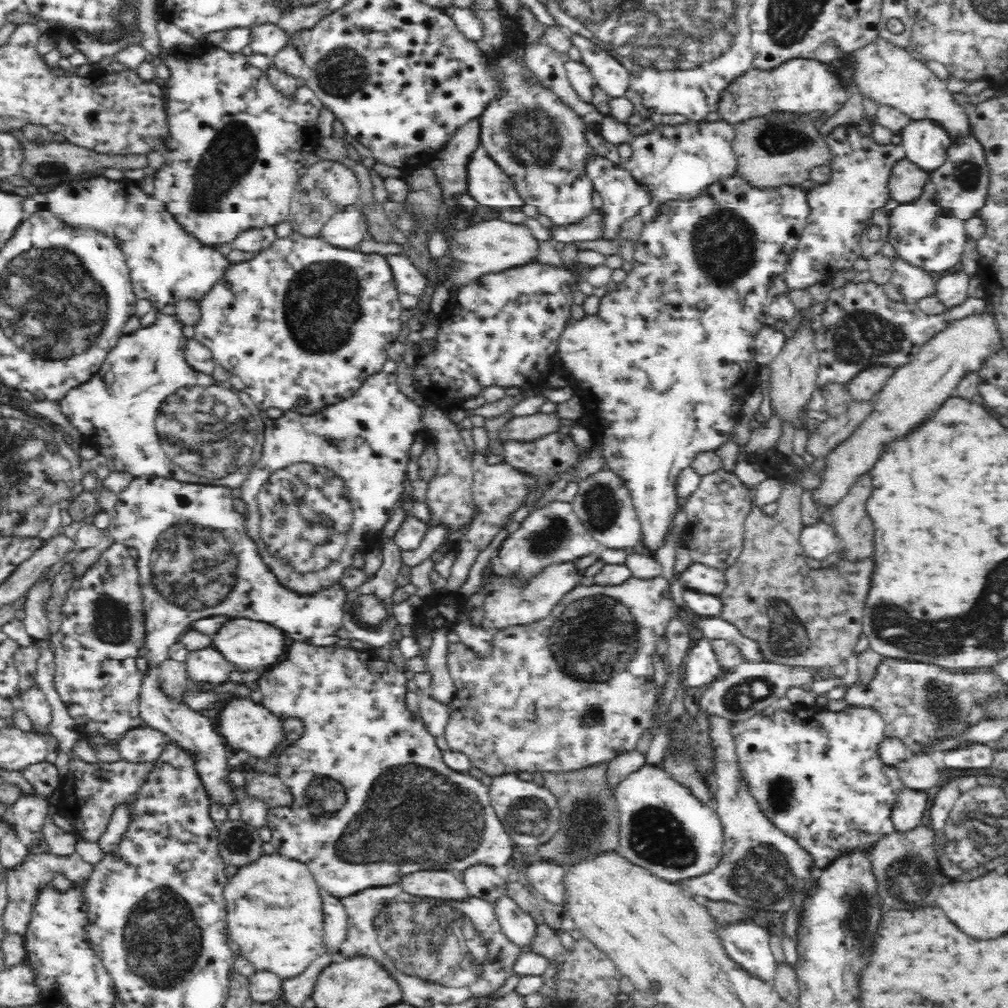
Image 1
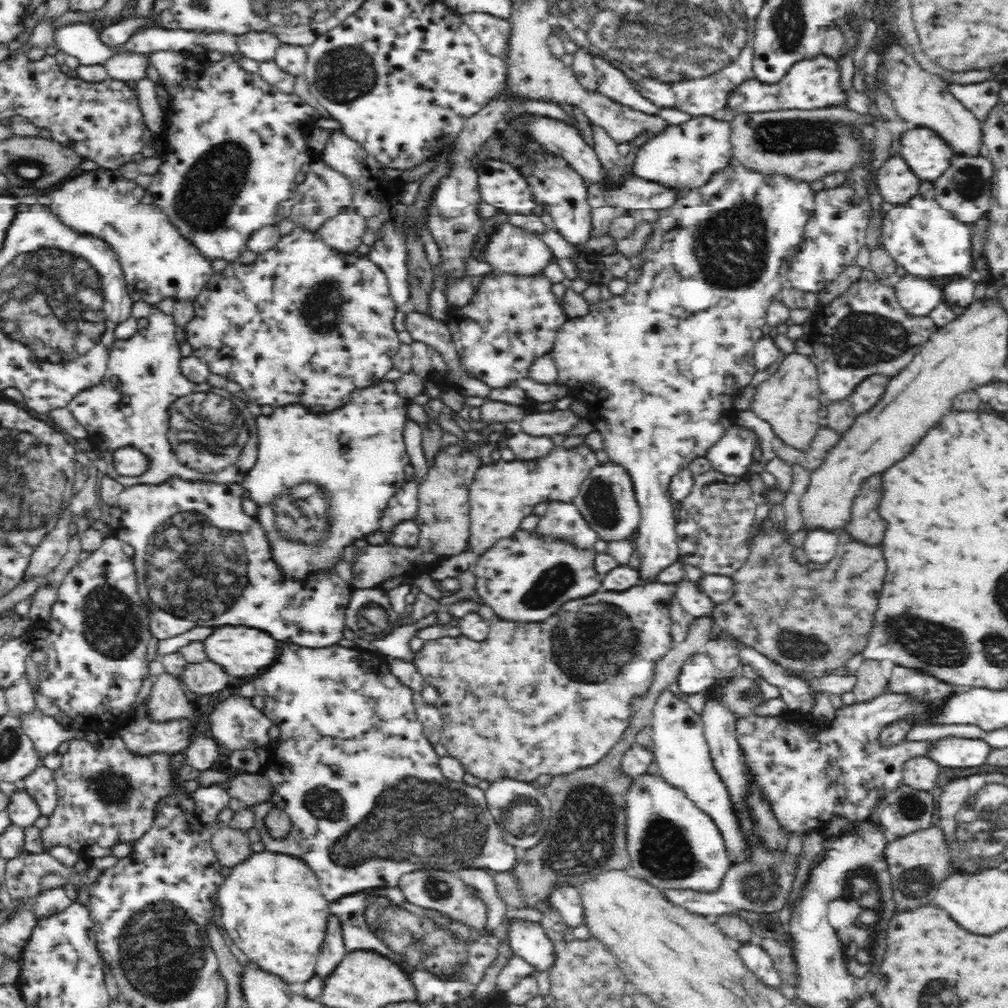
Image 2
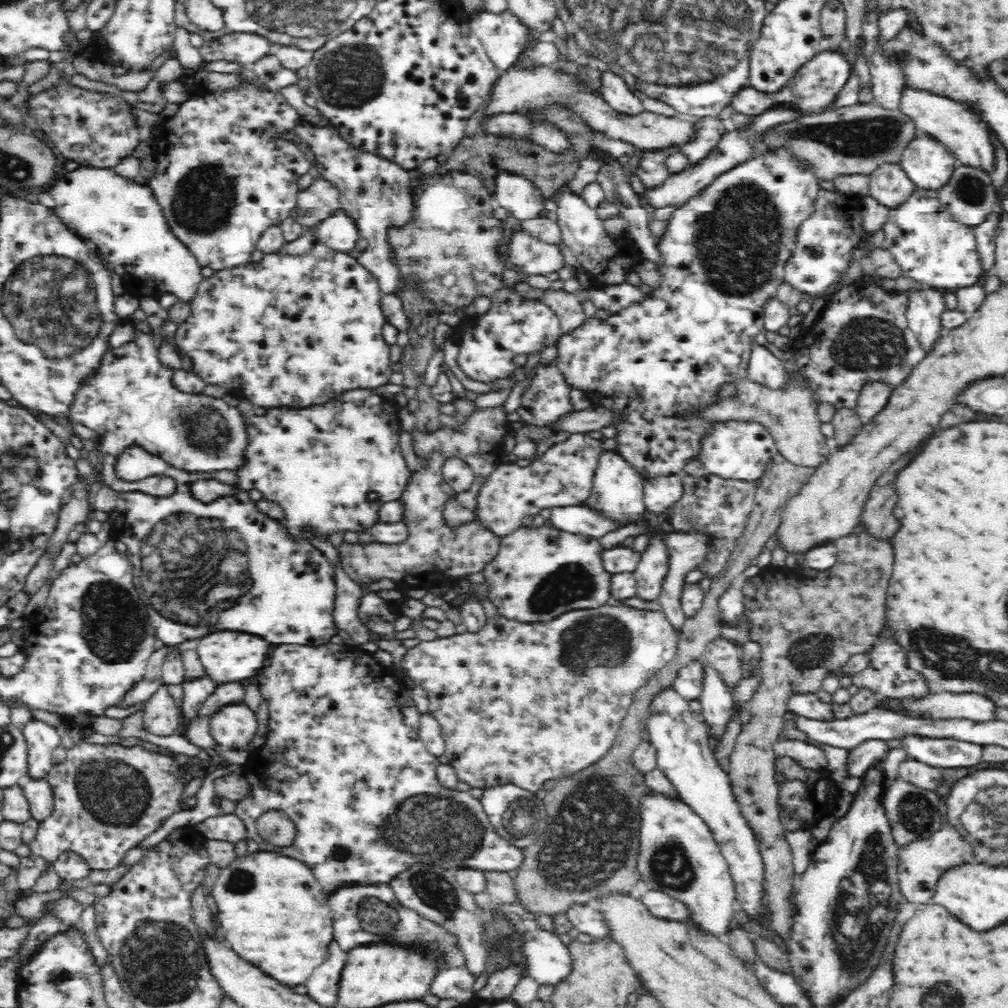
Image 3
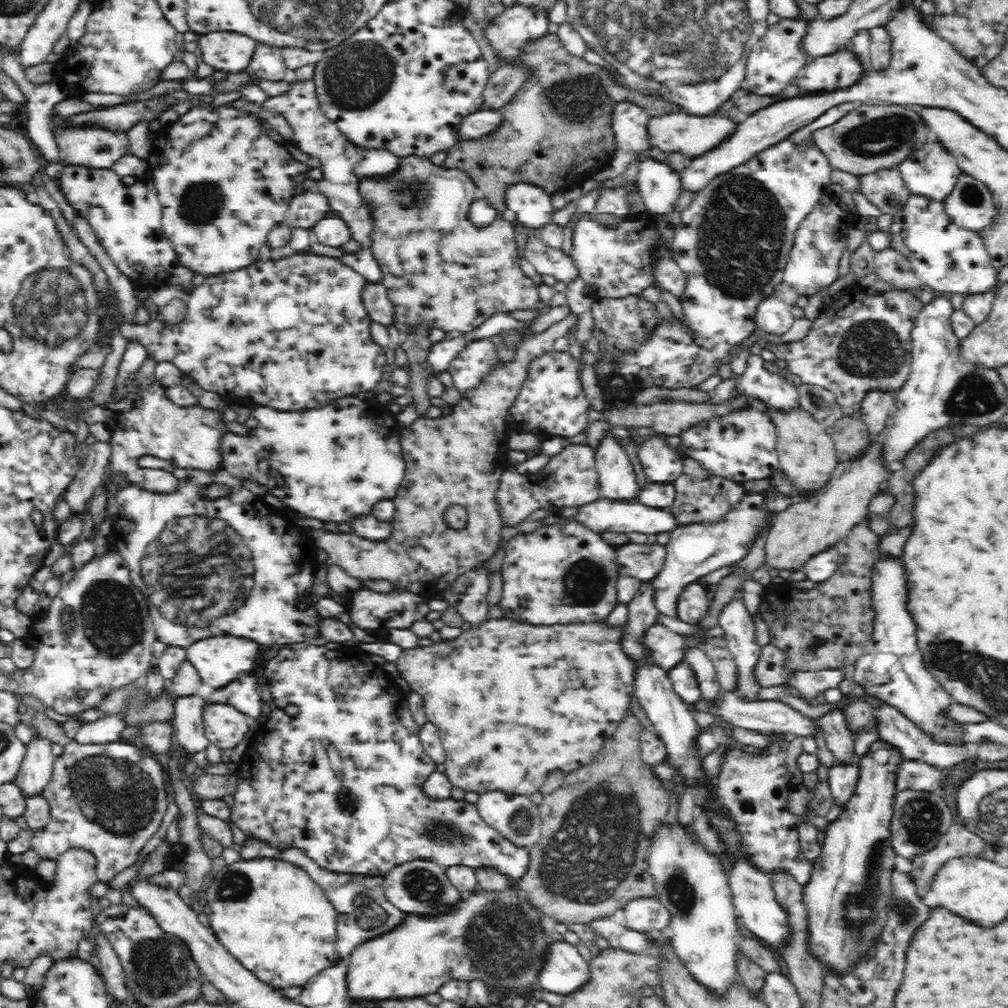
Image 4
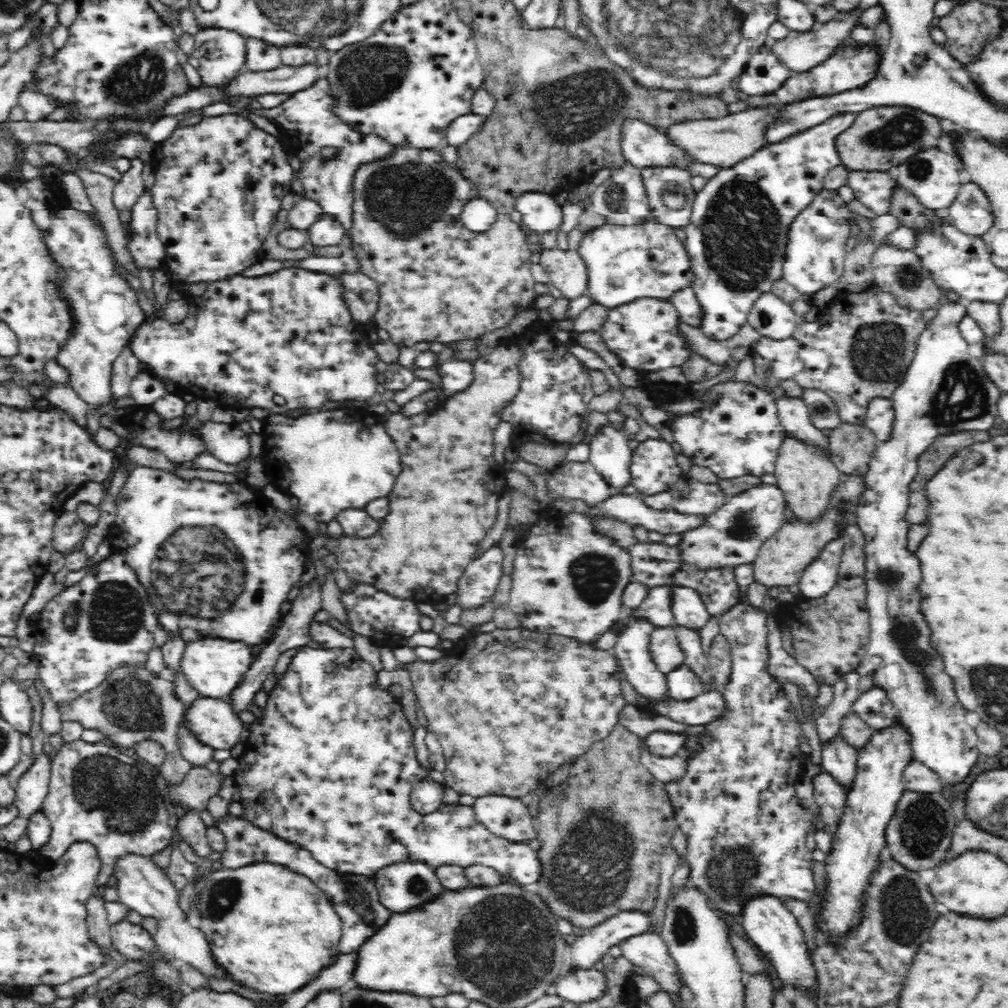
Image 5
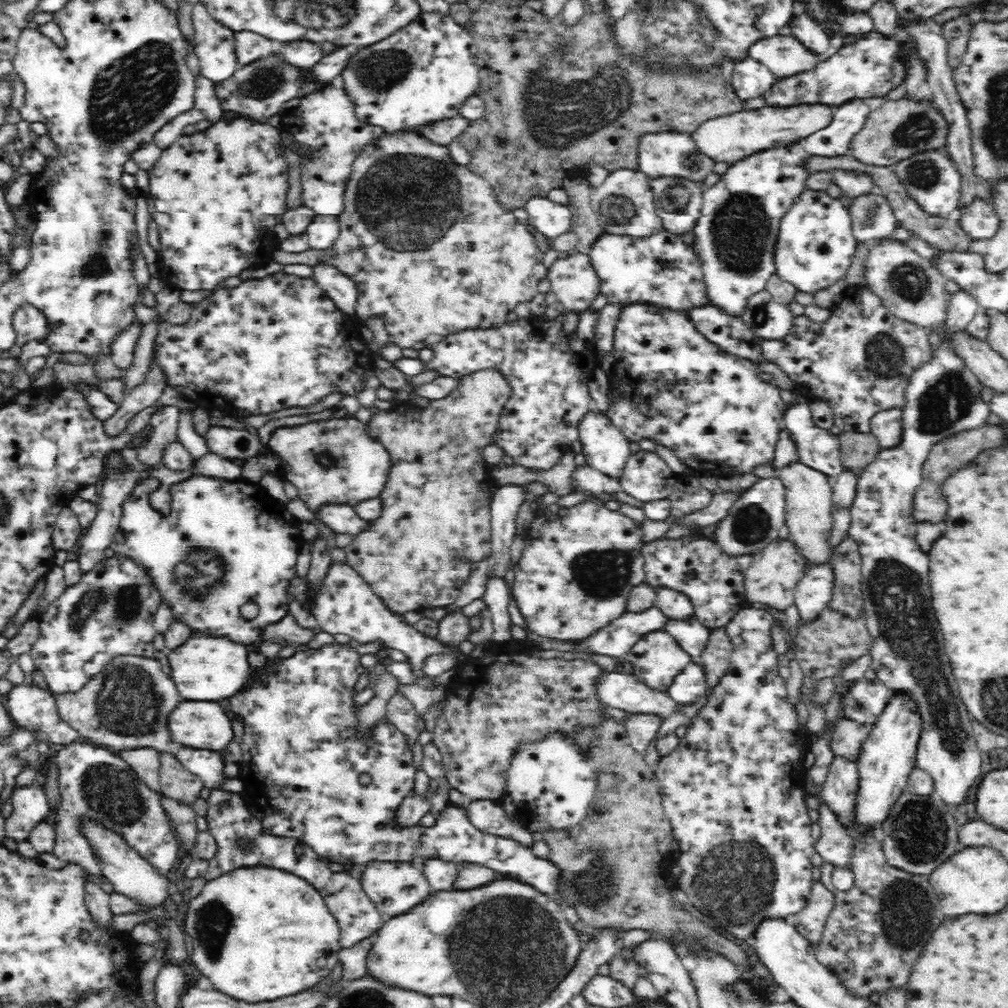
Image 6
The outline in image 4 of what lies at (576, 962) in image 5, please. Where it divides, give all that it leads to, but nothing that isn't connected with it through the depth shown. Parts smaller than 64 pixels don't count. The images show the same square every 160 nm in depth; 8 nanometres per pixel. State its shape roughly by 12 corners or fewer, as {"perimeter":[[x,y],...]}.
{"perimeter":[[633,898],[624,906],[626,927],[654,934],[672,913],[656,898]]}

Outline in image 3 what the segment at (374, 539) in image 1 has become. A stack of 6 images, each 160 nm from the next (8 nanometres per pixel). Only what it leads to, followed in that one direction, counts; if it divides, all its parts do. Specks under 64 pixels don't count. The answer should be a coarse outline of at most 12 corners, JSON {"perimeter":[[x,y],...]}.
{"perimeter":[[396,403],[249,413],[240,486],[295,543],[370,532],[414,474]]}

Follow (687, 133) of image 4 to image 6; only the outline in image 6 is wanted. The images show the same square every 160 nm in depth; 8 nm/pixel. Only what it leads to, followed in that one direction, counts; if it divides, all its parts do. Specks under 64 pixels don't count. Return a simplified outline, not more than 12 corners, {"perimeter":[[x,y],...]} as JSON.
{"perimeter":[[830,105],[764,106],[705,120],[689,135],[731,165],[824,128]]}

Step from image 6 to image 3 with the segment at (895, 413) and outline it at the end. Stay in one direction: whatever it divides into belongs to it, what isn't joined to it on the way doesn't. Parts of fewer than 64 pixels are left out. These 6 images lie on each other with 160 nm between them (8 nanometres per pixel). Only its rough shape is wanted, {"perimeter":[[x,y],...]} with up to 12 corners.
{"perimeter":[[865,384],[855,404],[863,424],[869,423],[889,399],[892,386]]}

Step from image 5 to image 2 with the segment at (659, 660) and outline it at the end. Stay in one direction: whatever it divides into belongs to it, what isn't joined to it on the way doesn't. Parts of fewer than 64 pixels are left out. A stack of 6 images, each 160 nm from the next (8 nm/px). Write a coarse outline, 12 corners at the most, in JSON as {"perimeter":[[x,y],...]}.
{"perimeter":[[680,581],[567,600],[624,608],[602,682],[552,656],[555,614],[424,642],[441,744],[489,783],[606,757],[673,647]]}

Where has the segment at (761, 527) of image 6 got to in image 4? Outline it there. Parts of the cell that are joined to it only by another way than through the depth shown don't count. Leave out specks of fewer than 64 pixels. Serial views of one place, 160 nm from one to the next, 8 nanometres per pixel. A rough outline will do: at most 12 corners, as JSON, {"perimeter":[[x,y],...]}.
{"perimeter":[[750,492],[720,522],[669,532],[652,579],[660,614],[677,616],[699,576],[744,558],[768,498]]}

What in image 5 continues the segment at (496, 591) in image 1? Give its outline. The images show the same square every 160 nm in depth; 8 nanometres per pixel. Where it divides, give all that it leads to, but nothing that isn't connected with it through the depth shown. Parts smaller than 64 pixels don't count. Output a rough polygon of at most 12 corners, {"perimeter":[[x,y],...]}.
{"perimeter":[[585,513],[516,543],[524,628],[596,641],[630,555]]}

